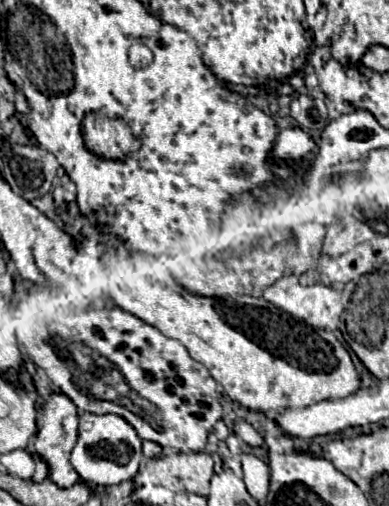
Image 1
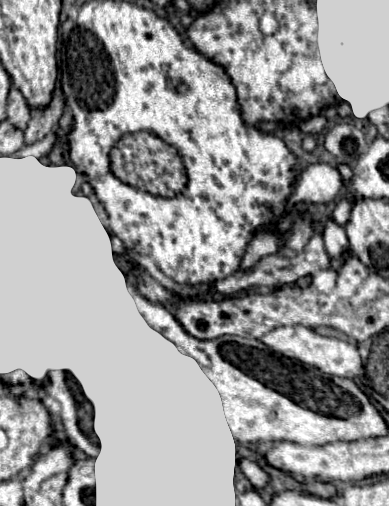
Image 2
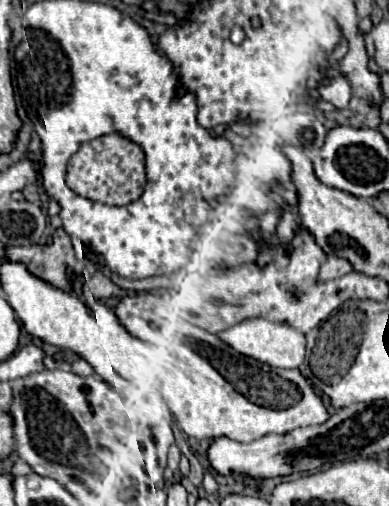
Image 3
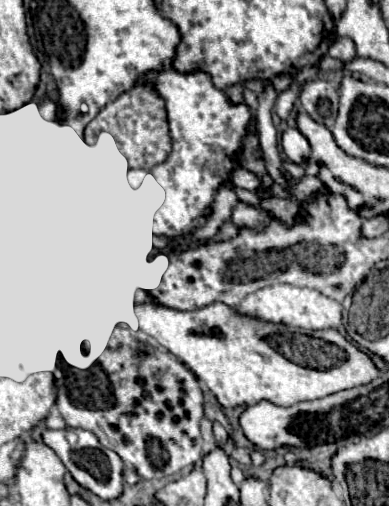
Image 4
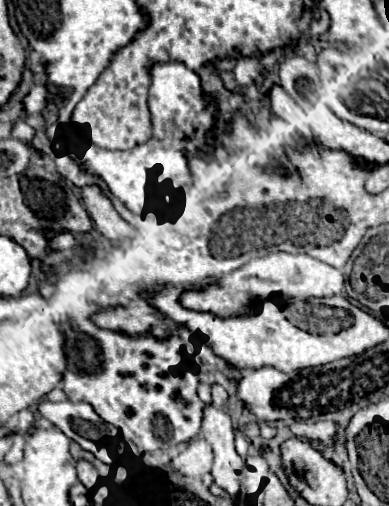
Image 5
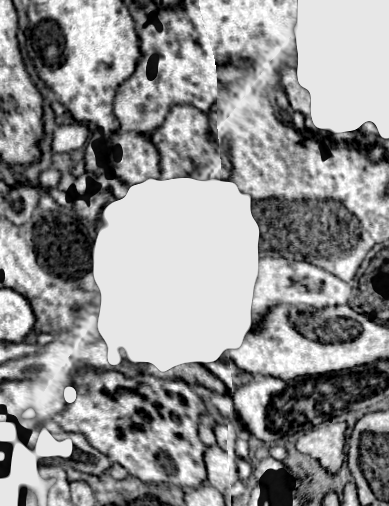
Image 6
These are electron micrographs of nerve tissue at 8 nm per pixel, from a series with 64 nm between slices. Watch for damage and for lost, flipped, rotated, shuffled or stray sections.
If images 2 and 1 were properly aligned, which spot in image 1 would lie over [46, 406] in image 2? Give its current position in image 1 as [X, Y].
[35, 371]

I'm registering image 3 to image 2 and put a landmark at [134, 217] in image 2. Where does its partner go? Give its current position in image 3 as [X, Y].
[88, 226]

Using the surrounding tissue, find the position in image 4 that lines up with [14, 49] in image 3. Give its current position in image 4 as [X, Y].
[25, 0]

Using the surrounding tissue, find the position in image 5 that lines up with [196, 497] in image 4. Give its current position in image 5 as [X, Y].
[201, 466]

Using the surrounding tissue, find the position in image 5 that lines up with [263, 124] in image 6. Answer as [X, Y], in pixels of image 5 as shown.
[243, 133]

